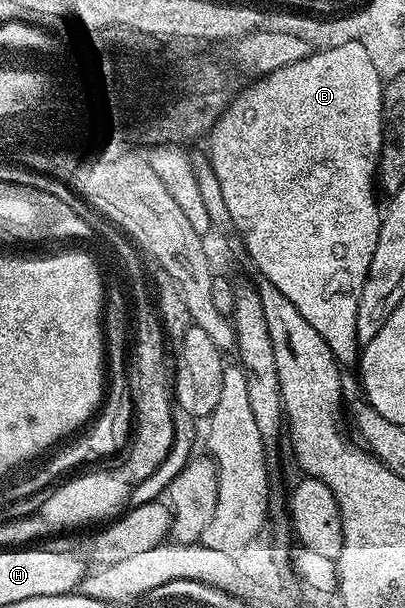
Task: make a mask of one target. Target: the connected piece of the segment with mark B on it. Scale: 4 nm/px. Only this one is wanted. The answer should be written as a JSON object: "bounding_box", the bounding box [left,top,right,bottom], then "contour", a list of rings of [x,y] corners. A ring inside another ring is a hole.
{"bounding_box":[208,42,384,366],"contour":[[[360,42],[341,44],[340,47],[329,47],[327,50],[313,50],[306,58],[287,66],[273,70],[265,76],[247,84],[233,102],[223,111],[223,115],[214,125],[208,136],[210,143],[210,165],[214,168],[214,177],[218,180],[218,189],[222,192],[222,205],[230,216],[232,224],[238,228],[242,236],[242,245],[248,256],[254,260],[254,265],[261,277],[268,279],[280,295],[288,295],[288,299],[316,327],[320,339],[328,343],[332,355],[343,366],[359,360],[360,342],[356,335],[356,311],[360,303],[362,288],[370,275],[372,255],[376,251],[376,243],[382,226],[382,213],[378,201],[374,198],[378,161],[381,155],[381,121],[382,121],[382,88],[384,78],[372,65],[371,56]]]}

